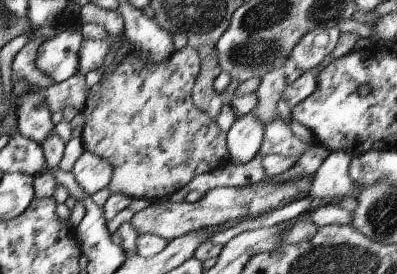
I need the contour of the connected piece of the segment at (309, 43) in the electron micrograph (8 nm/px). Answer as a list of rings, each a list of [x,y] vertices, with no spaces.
[[[327,27],[327,29],[315,29],[313,33],[307,33],[293,49],[293,63],[301,73],[313,71],[325,57],[331,55],[339,41],[341,33],[337,27]]]

